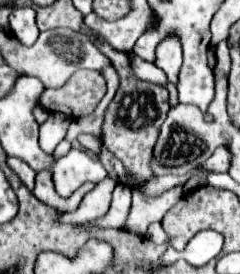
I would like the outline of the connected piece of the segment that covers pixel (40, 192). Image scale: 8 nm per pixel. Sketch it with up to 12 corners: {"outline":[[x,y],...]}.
{"outline":[[50,172],[36,174],[34,196],[64,212],[76,210],[94,184],[80,186],[62,198],[54,190]]}

